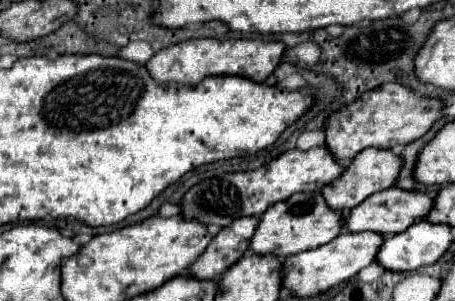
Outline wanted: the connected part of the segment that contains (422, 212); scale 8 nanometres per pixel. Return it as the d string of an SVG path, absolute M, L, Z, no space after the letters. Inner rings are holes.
M397 186L389 190L381 190L369 200L363 200L359 206L355 206L347 216L345 216L345 228L351 232L361 232L361 230L373 230L381 232L383 236L393 236L395 232L405 232L409 224L415 224L417 220L423 220L429 214L429 208L433 208L433 198L427 196L421 190L401 190Z

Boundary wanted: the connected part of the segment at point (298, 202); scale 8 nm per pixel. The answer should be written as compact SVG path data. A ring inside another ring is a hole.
M301 192L291 196L289 200L283 200L279 204L273 204L267 208L267 212L261 216L261 222L251 238L251 250L257 254L275 254L279 258L287 258L305 250L313 250L319 244L327 244L333 238L339 236L341 228L341 216L343 212L333 212L325 204L325 198L321 192Z

